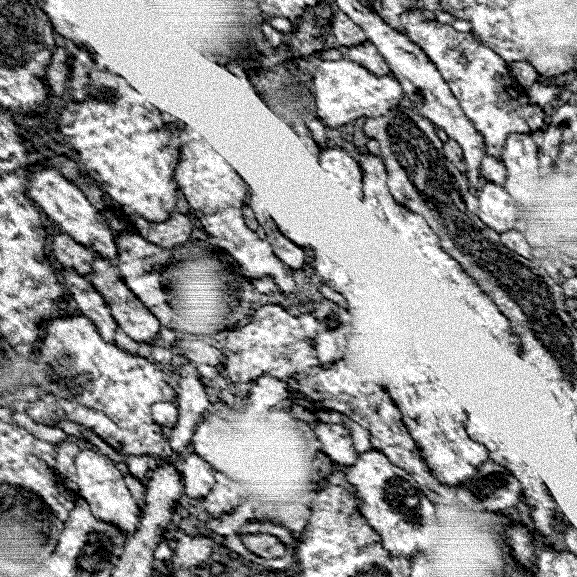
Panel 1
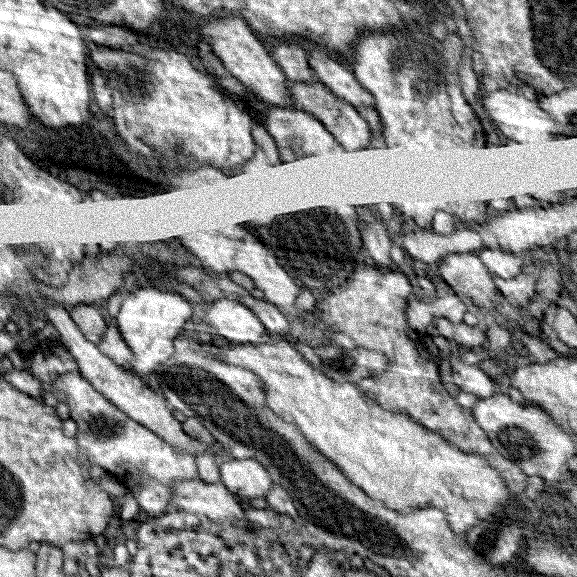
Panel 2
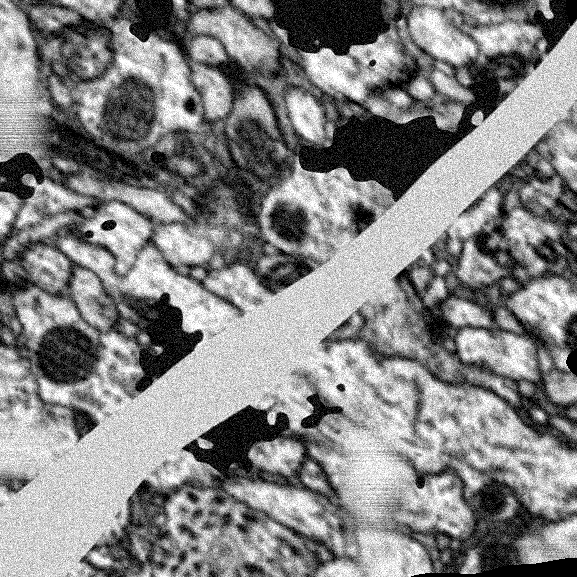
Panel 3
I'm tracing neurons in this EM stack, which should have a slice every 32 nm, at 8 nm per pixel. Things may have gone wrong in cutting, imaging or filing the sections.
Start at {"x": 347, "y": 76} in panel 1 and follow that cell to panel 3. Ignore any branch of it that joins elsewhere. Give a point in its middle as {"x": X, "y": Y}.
{"x": 123, "y": 230}

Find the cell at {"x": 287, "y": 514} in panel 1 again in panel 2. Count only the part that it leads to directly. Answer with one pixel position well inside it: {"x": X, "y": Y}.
{"x": 536, "y": 348}

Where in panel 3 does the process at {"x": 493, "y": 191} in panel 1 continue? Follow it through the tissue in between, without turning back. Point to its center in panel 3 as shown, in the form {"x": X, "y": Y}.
{"x": 277, "y": 456}

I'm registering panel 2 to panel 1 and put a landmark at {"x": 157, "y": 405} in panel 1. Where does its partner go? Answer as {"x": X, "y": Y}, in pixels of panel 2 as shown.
{"x": 437, "y": 214}

